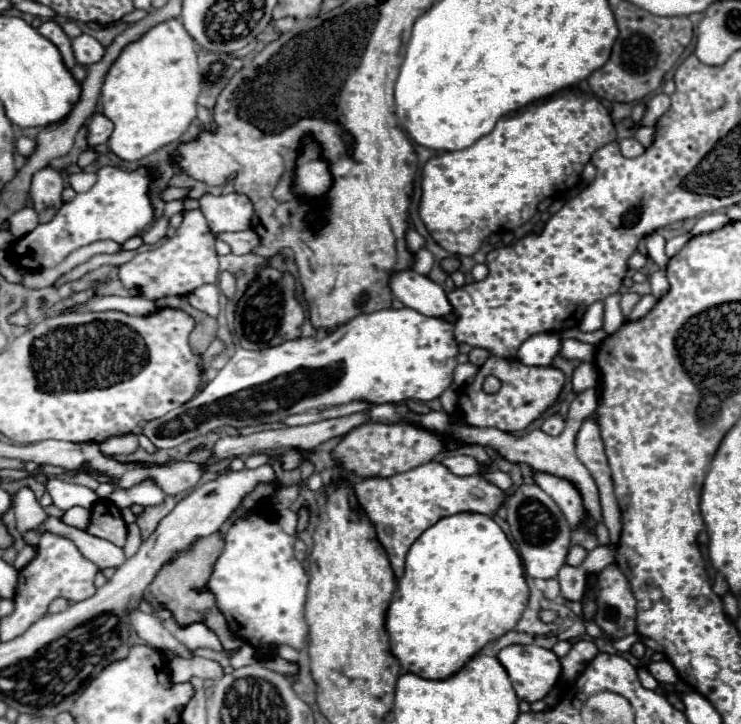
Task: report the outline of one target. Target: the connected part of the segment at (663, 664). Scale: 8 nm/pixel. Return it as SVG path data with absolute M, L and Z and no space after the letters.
M657 661L657 663L649 663L647 665L647 669L649 669L649 673L659 681L659 683L677 683L679 679L677 679L677 673L673 671L673 667L671 667L671 663L669 661Z

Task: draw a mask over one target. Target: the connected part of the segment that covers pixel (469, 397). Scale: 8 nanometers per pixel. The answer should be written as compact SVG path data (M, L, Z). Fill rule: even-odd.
M489 357L481 367L471 385L461 389L459 395L459 407L465 413L465 423L471 423L475 427L497 427L501 431L523 431L529 427L535 419L539 419L547 407L555 405L559 399L559 393L565 385L565 375L561 369L555 367L529 367L523 365L519 359L503 359L503 357ZM485 377L497 377L501 381L501 389L493 395L483 391Z

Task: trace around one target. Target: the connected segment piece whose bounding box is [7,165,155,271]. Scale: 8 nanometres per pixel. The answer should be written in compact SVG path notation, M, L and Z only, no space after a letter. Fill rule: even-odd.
M111 165L101 167L97 171L97 183L87 193L79 193L73 201L63 203L51 221L39 223L33 231L11 243L7 251L9 261L15 267L25 267L25 271L43 271L55 267L71 251L93 241L111 239L115 243L125 243L153 221L153 205L149 199L153 179L153 171L147 167L135 171L123 171Z

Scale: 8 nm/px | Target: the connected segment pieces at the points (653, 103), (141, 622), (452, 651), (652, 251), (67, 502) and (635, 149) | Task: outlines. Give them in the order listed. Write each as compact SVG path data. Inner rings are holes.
M655 95L655 97L651 97L647 103L645 103L645 115L641 117L641 127L643 125L649 125L649 127L653 127L655 123L657 123L657 119L665 113L669 109L669 97L667 95Z
M131 611L129 613L129 621L131 627L137 631L137 635L147 641L151 647L155 649L171 649L171 653L175 653L177 657L183 659L191 659L195 657L195 653L191 649L187 649L183 643L179 643L161 623L157 617L141 613L141 611Z
M455 513L443 517L425 529L407 553L405 575L397 581L397 591L387 611L393 655L397 655L405 671L413 671L423 679L447 679L487 643L513 631L527 607L527 599L529 587L521 557L491 515Z
M649 233L645 241L647 241L647 255L659 265L659 269L665 269L669 261L669 257L665 255L665 239L659 233Z
M57 477L47 479L45 487L47 487L53 503L55 503L59 509L63 509L63 511L67 511L67 509L71 509L71 507L75 507L75 505L81 505L81 507L85 507L85 509L91 509L93 503L97 503L97 499L99 499L99 497L95 495L95 491L91 491L91 489L87 489L87 487L81 487L81 485L73 485L73 483L61 481L61 479L57 479Z
M633 137L619 141L619 145L621 145L621 153L623 153L625 157L639 157L639 155L645 151L643 145L641 145L637 139L633 139Z

